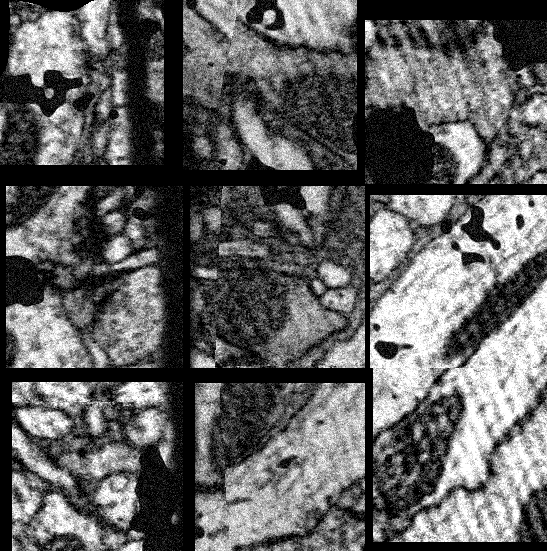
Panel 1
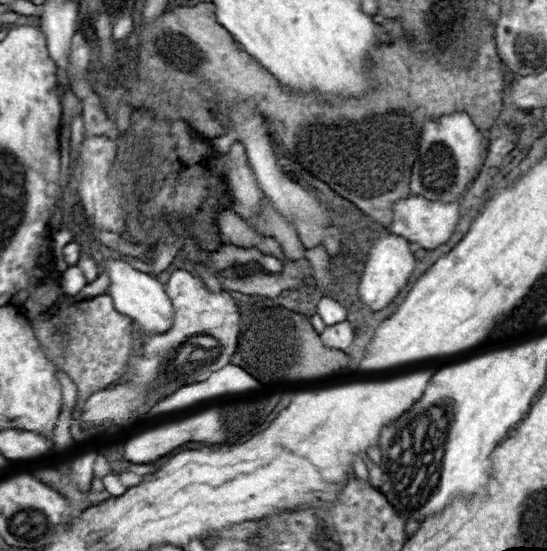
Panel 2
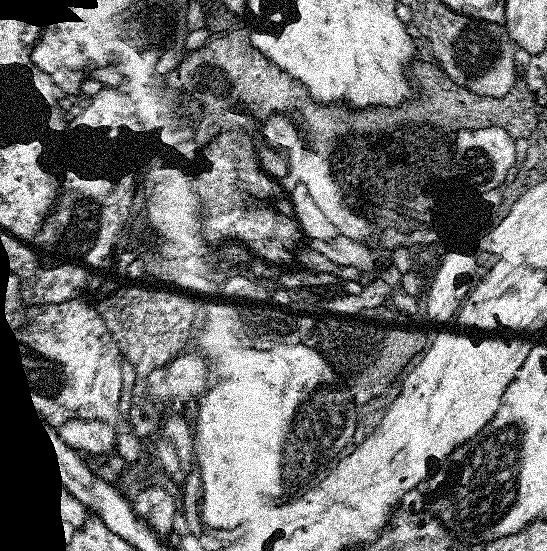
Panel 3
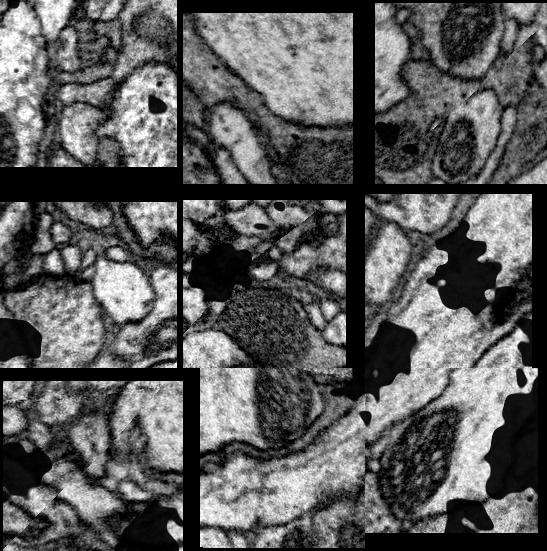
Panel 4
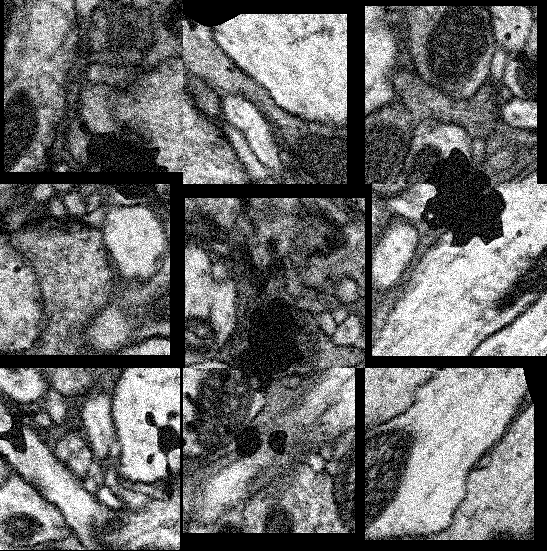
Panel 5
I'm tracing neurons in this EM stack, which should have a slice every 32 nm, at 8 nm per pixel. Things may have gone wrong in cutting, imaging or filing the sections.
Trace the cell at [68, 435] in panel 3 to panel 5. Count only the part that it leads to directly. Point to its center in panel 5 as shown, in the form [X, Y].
[28, 385]

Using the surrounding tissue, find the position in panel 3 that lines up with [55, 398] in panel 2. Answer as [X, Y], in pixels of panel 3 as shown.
[117, 382]

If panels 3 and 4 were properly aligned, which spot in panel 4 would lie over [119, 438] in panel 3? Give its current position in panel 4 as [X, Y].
[28, 423]

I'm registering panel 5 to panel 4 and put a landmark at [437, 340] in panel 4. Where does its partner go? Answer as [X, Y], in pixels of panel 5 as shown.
[439, 325]

